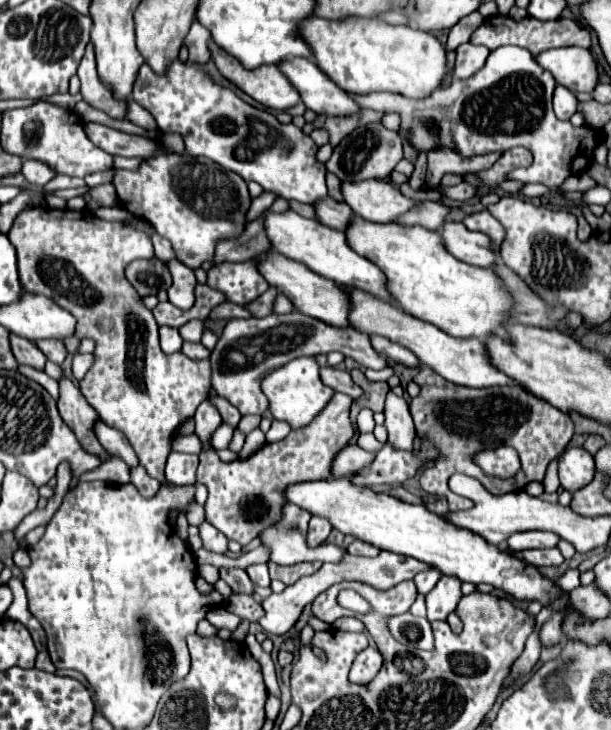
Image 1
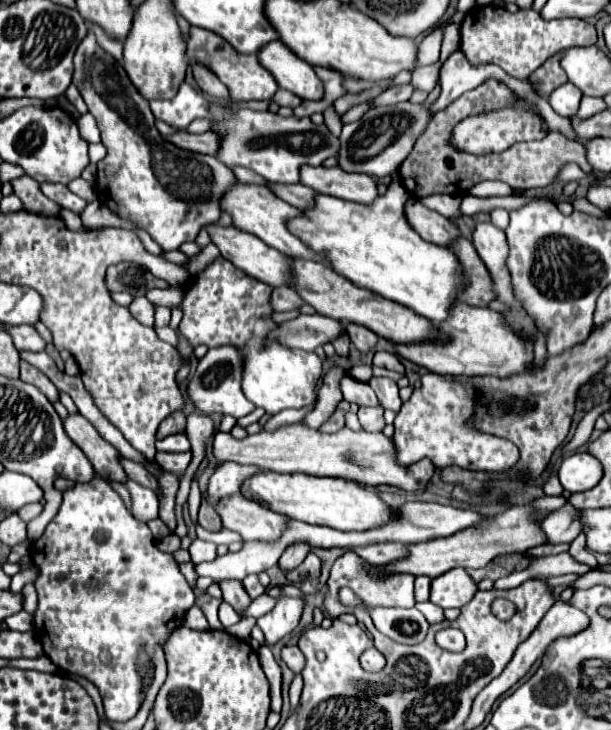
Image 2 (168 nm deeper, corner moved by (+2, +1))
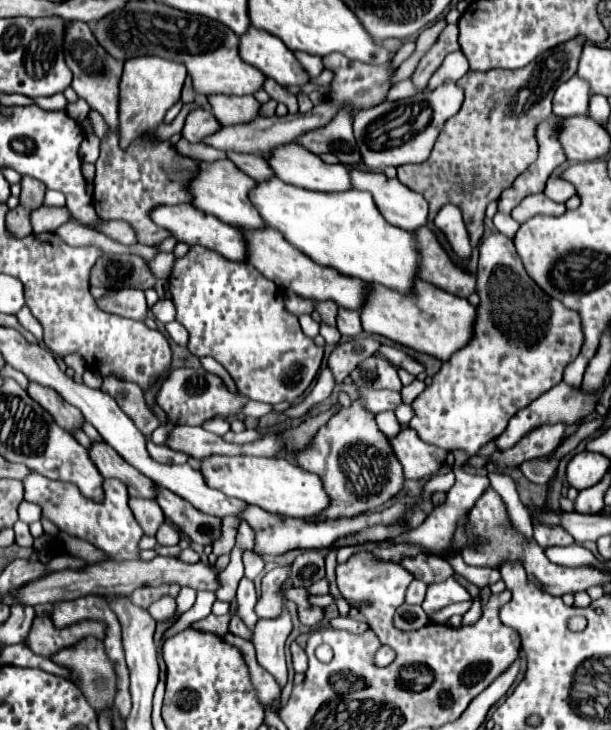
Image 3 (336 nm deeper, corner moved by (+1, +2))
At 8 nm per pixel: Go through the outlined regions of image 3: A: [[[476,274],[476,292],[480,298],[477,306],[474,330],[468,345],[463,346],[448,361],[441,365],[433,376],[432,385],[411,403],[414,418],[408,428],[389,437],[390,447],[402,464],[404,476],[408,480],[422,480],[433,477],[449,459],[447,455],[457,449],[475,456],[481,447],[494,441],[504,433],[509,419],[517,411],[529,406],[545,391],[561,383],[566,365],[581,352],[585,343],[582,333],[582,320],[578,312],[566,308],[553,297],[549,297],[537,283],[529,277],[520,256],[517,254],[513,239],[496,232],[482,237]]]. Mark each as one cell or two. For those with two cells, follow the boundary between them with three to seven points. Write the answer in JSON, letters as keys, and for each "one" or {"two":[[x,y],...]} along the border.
{"A":{"two":[[409,427],[424,441],[446,449],[449,452]]}}

